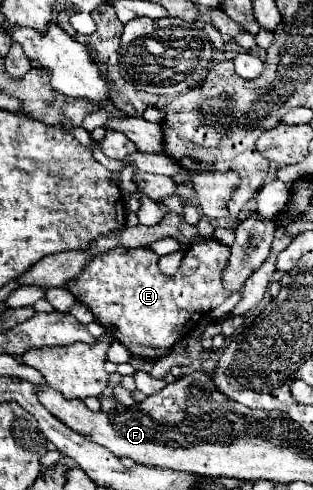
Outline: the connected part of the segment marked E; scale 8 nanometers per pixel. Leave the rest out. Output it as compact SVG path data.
M217 240L197 242L185 252L175 276L165 276L157 266L159 256L151 248L115 248L105 254L93 256L83 268L83 272L67 284L67 288L77 302L85 304L93 312L95 320L105 326L107 334L125 344L131 354L145 358L161 358L173 350L175 342L189 336L211 308L219 306L229 296L229 292L221 284L221 272L227 264L227 258L229 246Z

